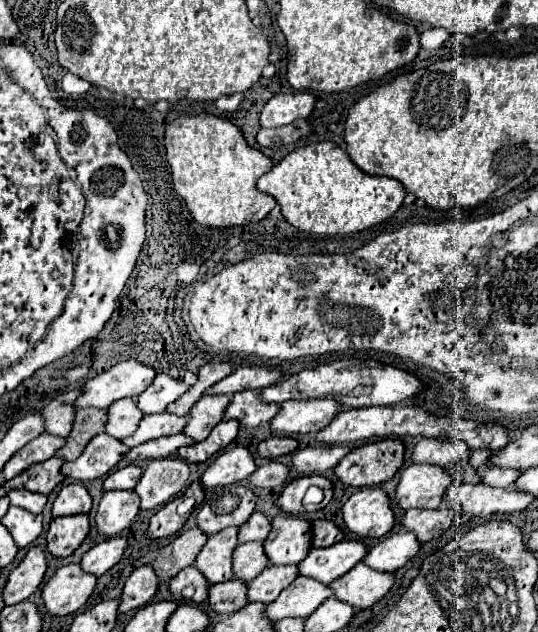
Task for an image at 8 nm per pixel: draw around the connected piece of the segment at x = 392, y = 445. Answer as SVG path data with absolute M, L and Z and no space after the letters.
M379 440L353 448L337 466L335 476L353 488L377 486L389 480L403 464L401 440Z

